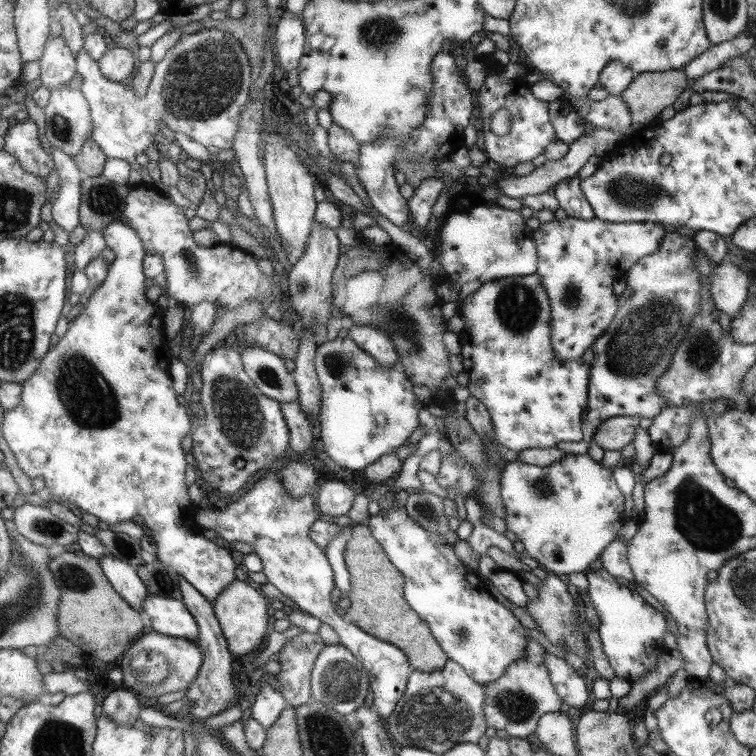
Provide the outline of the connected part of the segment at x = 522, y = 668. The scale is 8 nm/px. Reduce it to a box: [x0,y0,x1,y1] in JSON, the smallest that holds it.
[484,650,562,738]

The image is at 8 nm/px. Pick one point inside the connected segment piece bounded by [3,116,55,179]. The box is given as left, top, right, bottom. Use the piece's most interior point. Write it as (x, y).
(22, 140)

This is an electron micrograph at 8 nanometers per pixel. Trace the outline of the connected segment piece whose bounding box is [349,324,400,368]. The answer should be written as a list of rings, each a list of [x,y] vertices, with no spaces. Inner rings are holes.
[[[364,324],[354,325],[349,329],[349,336],[370,357],[373,357],[374,361],[382,364],[382,368],[392,368],[400,360],[390,336],[386,336],[386,332],[382,332],[376,326],[370,326],[370,324],[366,324],[366,326]]]

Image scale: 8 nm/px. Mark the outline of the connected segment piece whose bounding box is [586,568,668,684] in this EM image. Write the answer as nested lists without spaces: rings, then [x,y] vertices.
[[[603,568],[587,572],[586,576],[589,583],[588,596],[601,619],[598,633],[601,636],[602,649],[610,659],[614,676],[633,684],[642,675],[656,669],[658,656],[668,650],[664,645],[667,621],[638,592],[628,586],[620,586]]]

